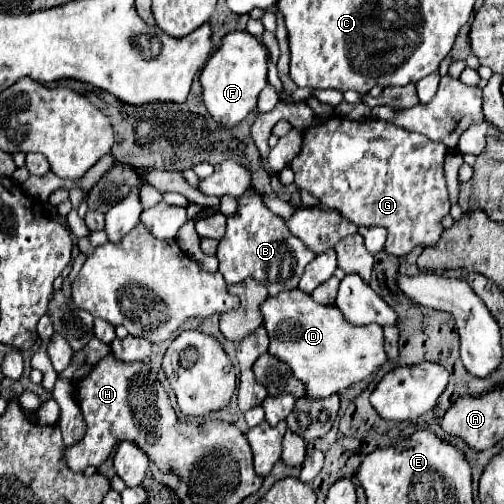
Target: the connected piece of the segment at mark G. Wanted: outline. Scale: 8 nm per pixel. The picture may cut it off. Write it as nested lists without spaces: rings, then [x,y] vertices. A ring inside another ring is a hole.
[[[333,116],[303,132],[301,152],[291,160],[295,184],[321,200],[325,208],[339,210],[357,226],[385,226],[389,230],[385,250],[393,256],[405,256],[415,246],[435,246],[441,240],[441,218],[449,212],[449,194],[443,176],[447,146],[433,142],[423,134],[409,132],[401,126],[381,120],[347,120]]]

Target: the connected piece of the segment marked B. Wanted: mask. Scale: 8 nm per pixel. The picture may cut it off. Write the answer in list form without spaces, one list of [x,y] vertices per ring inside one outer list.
[[[249,190],[239,198],[239,214],[227,218],[227,234],[219,242],[217,258],[219,272],[227,284],[255,278],[269,290],[269,296],[277,296],[283,290],[297,288],[305,266],[315,258],[315,254],[289,232],[283,218],[269,212],[261,198]]]

